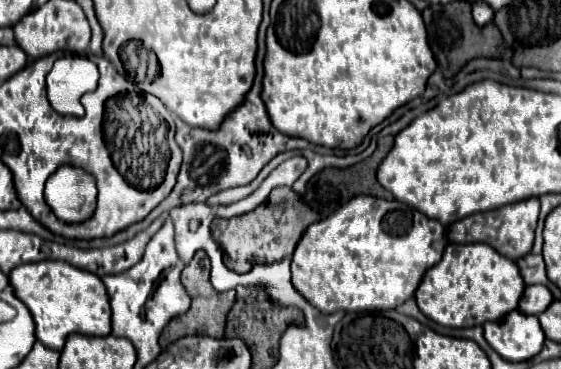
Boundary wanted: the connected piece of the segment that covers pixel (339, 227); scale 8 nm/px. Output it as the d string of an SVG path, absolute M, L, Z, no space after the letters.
M359 195L347 201L329 217L309 225L291 257L293 287L323 315L335 311L389 311L413 297L423 273L441 261L445 247L445 227L437 223L437 219L429 219L415 207L401 201L385 201Z

